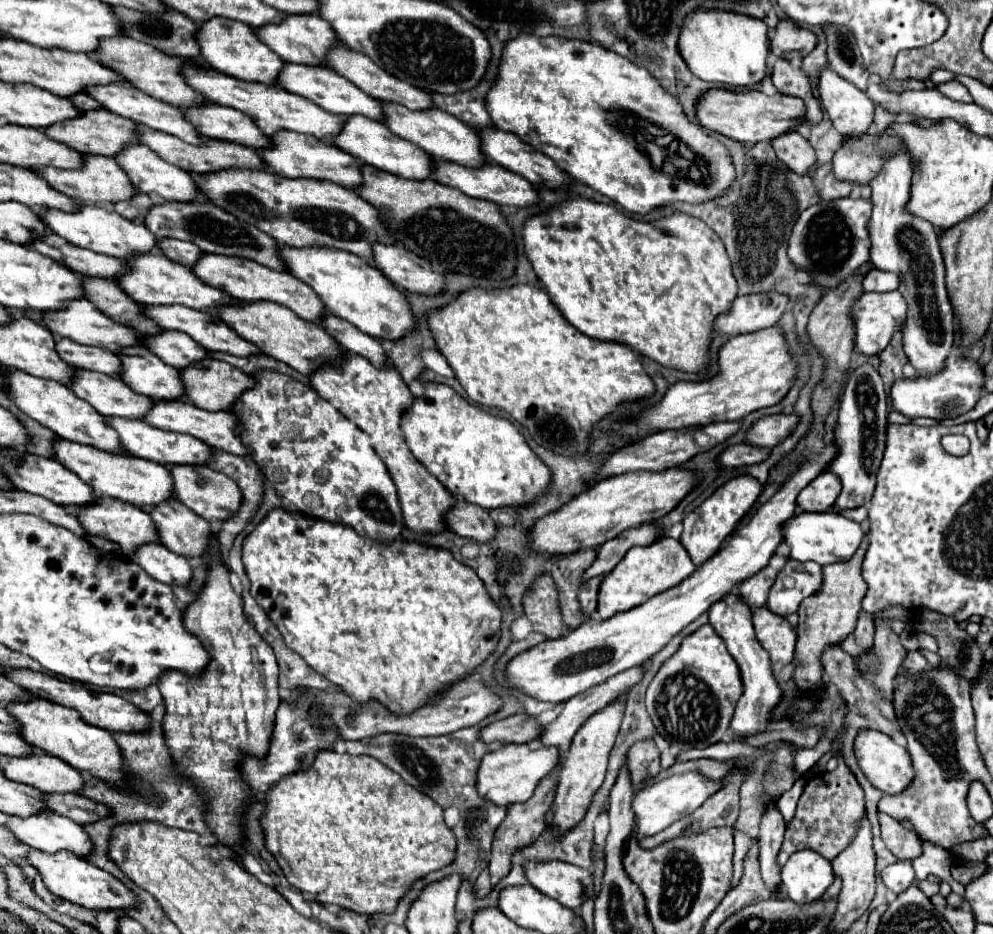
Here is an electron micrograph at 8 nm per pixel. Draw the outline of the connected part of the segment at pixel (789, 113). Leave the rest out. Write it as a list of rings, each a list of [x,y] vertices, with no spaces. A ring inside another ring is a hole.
[[[710,88],[696,100],[696,116],[700,124],[710,132],[718,132],[722,136],[746,144],[756,144],[756,142],[770,142],[772,138],[798,126],[804,116],[804,102],[800,102],[800,98],[784,94],[766,96],[758,90],[732,92],[726,88]]]

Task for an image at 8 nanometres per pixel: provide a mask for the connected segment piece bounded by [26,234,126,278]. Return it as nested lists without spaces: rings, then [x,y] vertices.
[[[46,234],[42,238],[36,238],[36,240],[28,242],[26,248],[40,252],[44,256],[50,256],[58,264],[64,264],[66,268],[70,268],[78,274],[86,274],[86,276],[116,278],[116,274],[126,270],[122,260],[74,246],[56,234]]]

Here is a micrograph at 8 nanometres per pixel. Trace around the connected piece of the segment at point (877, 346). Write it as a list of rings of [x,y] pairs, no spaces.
[[[882,292],[882,294],[862,294],[852,304],[852,322],[854,322],[854,352],[864,356],[874,356],[882,352],[894,330],[900,330],[906,314],[906,302],[900,292]]]

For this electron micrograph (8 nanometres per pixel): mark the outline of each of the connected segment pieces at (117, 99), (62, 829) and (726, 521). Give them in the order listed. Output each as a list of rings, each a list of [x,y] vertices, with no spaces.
[[[112,82],[112,84],[104,84],[104,86],[88,86],[86,94],[90,98],[94,98],[102,108],[118,114],[118,116],[124,116],[124,118],[130,118],[138,124],[146,124],[148,128],[152,130],[160,130],[160,132],[166,132],[166,134],[172,134],[172,136],[178,136],[180,140],[188,142],[188,144],[200,144],[200,134],[184,120],[182,112],[176,108],[176,106],[170,106],[166,102],[160,102],[140,90],[136,90],[134,86],[126,84],[126,82]]]
[[[40,810],[26,818],[6,816],[4,826],[20,842],[50,854],[58,850],[70,850],[76,856],[86,858],[88,850],[92,850],[92,842],[88,834],[84,834],[84,830],[76,822],[50,810]]]
[[[744,474],[744,476],[730,478],[724,486],[720,486],[710,498],[706,498],[694,512],[690,512],[684,518],[684,532],[680,536],[680,542],[688,550],[692,562],[702,564],[708,558],[712,558],[712,554],[716,554],[720,550],[720,546],[734,532],[734,528],[742,520],[742,516],[758,500],[760,492],[762,492],[762,484],[752,476]]]

